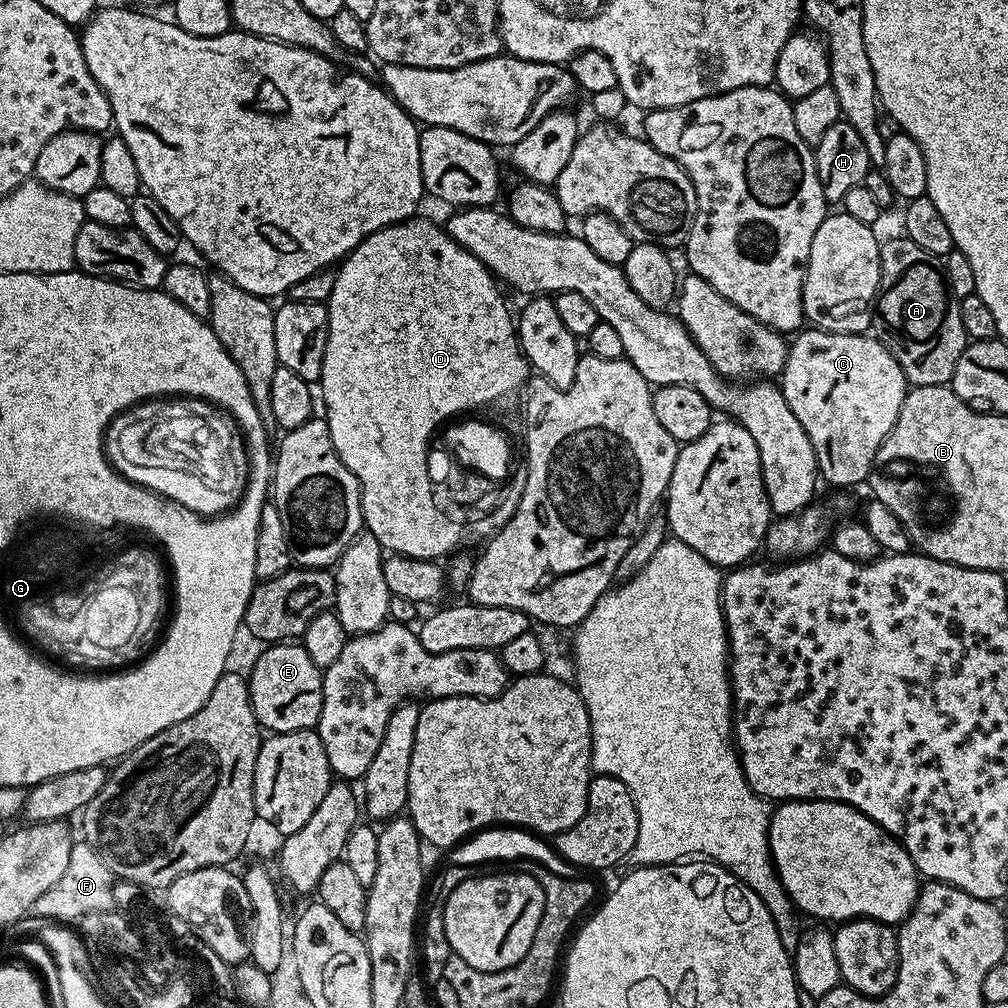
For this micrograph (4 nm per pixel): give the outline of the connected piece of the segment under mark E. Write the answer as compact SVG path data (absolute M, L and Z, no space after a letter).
M300 642L269 644L263 650L265 652L252 668L252 676L247 677L250 702L261 729L272 734L315 729L320 722L324 701L322 669L314 666L310 654L306 654Z

